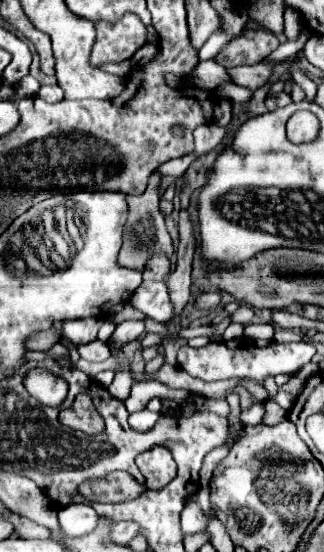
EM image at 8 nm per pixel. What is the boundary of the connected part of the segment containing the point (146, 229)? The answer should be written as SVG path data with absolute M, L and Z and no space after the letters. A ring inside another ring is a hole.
M152 174L148 180L148 188L144 194L140 196L126 196L126 204L128 204L128 220L124 224L124 244L120 248L118 254L118 264L144 272L148 258L152 258L154 254L164 254L168 258L172 258L174 254L174 246L172 246L172 238L168 234L166 222L164 222L164 214L160 212L160 176Z

